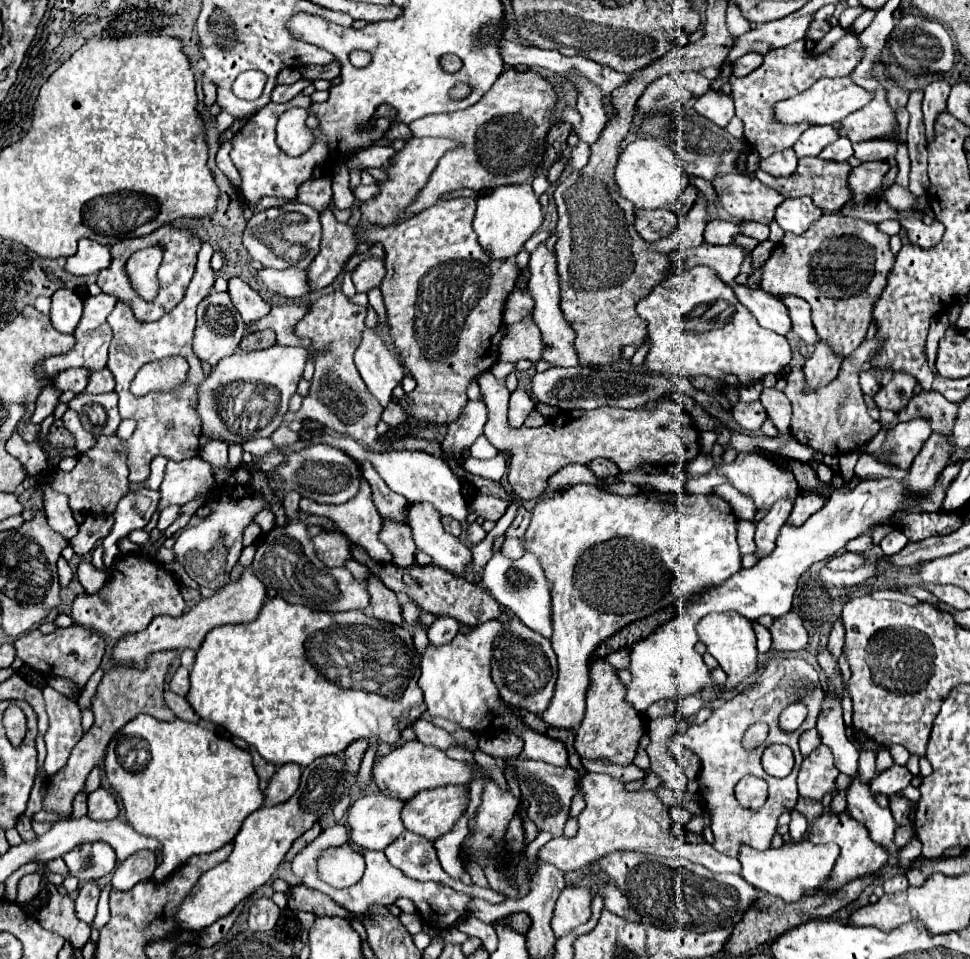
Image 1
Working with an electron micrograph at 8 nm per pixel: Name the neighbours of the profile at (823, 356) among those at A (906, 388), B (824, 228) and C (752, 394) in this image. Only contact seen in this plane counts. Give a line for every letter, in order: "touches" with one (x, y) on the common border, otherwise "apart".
A: apart
B: touches (831, 348)
C: apart

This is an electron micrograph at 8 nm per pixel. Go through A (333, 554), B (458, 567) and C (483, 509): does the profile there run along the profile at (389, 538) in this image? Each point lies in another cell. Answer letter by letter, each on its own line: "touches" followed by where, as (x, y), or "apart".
A: apart
B: touches (412, 537)
C: apart

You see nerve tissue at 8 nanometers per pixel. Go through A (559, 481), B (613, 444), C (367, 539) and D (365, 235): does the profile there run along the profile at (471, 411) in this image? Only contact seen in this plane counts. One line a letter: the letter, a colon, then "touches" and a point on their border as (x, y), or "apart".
A: apart
B: touches (486, 417)
C: apart
D: touches (459, 414)

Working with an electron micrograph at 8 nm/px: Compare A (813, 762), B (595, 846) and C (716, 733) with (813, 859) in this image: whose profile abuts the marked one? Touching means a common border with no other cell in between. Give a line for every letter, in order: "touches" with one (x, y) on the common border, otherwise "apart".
A: apart
B: touches (740, 865)
C: touches (751, 847)

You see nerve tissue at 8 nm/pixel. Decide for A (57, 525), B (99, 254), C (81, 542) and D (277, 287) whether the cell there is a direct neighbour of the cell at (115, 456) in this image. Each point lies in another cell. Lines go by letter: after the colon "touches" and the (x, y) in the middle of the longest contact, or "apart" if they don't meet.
A: touches (61, 493)
B: apart
C: touches (99, 514)
D: apart

